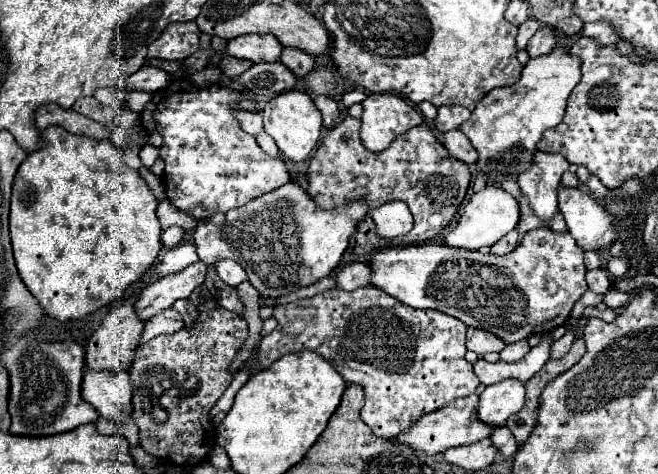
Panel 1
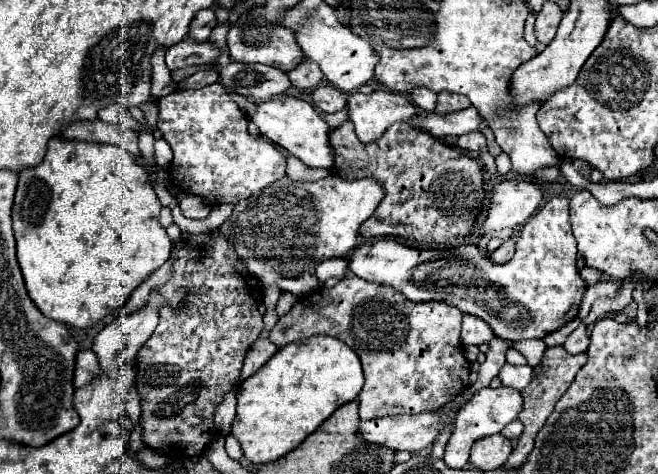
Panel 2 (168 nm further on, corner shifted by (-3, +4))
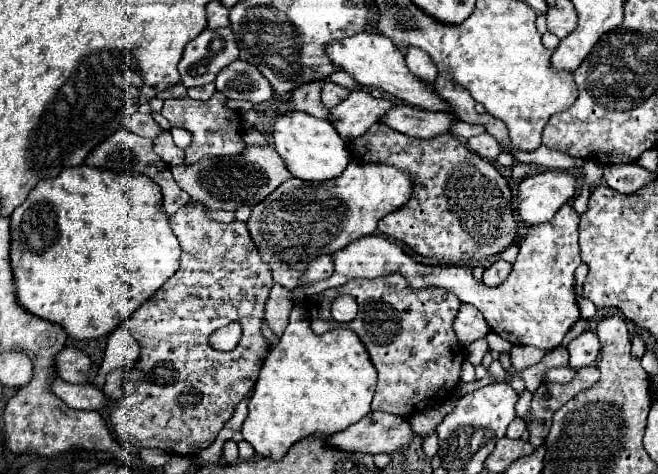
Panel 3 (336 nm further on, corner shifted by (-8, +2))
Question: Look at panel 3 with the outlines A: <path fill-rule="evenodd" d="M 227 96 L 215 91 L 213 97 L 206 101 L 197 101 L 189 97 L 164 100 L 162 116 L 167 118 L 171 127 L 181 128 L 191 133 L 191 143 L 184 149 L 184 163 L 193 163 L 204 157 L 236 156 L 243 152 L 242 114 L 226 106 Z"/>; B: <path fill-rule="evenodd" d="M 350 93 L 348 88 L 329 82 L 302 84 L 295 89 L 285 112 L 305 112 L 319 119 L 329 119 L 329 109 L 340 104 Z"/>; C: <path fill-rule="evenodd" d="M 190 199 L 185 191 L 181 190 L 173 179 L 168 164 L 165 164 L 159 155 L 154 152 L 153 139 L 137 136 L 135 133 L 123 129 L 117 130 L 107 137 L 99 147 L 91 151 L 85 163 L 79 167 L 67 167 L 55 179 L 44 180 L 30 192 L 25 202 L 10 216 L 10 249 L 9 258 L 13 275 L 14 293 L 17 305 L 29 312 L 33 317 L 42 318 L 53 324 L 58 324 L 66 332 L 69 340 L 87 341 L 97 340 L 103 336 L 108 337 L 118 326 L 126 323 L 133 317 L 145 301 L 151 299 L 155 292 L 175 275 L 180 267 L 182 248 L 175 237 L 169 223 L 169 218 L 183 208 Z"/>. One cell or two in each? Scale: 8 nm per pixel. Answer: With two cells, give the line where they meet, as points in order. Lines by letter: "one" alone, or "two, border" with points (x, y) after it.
A: one
B: two, border (322, 82), (319, 90), (320, 101), (328, 109)
C: two, border (84, 163), (123, 174), (142, 174), (149, 178), (159, 188), (161, 208), (169, 217)

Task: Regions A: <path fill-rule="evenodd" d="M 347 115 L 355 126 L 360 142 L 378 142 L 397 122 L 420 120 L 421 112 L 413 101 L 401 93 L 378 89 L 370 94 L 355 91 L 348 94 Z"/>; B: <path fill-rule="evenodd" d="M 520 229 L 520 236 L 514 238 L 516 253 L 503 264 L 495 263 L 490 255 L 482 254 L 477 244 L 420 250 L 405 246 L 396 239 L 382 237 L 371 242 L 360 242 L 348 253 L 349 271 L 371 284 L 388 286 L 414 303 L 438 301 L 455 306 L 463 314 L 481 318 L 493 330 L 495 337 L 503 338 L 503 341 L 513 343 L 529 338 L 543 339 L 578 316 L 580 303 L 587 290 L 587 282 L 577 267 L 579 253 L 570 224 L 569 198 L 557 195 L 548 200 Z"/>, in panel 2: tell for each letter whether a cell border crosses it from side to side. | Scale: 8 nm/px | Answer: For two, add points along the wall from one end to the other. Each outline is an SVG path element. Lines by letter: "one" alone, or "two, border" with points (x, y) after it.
A: one
B: one

